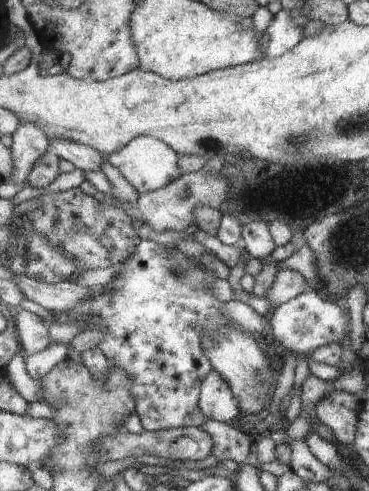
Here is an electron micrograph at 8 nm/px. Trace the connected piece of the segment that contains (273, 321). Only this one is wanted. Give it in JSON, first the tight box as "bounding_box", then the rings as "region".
{"bounding_box":[269,290,350,356],"region":[[[305,290],[299,296],[274,308],[269,319],[270,340],[282,353],[287,350],[295,356],[310,356],[310,354],[327,344],[343,344],[345,334],[349,332],[350,312],[339,308],[334,301],[327,300],[318,291]]]}

